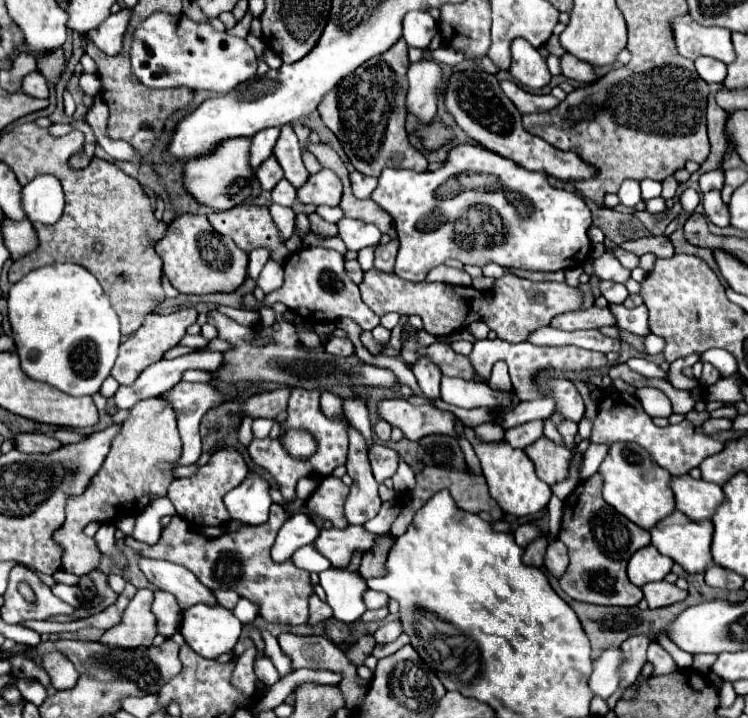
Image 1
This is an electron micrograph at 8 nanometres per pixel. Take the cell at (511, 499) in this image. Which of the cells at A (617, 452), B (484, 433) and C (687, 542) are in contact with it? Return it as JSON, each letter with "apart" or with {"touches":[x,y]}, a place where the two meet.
{"A":"apart","B":{"touches":[484,441]},"C":"apart"}

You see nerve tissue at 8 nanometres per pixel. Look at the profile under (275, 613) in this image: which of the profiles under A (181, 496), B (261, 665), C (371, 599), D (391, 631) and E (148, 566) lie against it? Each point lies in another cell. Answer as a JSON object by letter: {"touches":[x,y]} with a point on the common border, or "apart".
{"A":{"touches":[186,521]},"B":"apart","C":"apart","D":"apart","E":{"touches":[183,567]}}

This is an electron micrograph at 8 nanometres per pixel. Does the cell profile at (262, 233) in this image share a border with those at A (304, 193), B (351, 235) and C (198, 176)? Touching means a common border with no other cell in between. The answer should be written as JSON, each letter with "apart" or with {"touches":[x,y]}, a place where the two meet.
{"A":"apart","B":"apart","C":{"touches":[230,208]}}

